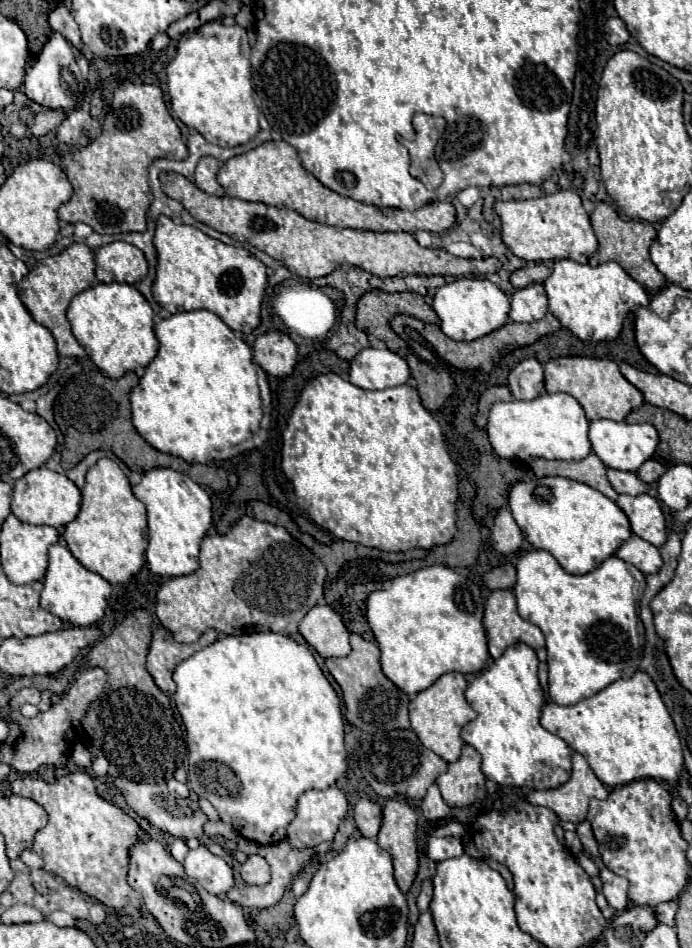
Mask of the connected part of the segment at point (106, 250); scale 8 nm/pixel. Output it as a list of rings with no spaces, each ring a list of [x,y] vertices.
[[[114,241],[96,251],[96,277],[102,283],[134,285],[148,275],[148,261],[140,249],[126,241]]]

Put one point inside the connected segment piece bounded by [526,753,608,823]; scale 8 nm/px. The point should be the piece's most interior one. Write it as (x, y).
(570, 802)

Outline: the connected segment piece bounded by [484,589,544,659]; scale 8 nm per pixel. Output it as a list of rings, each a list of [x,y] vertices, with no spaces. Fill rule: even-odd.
[[[510,589],[494,591],[486,601],[484,627],[488,633],[490,655],[496,659],[508,645],[526,643],[532,649],[544,647],[540,627],[524,621],[516,611],[516,597]]]

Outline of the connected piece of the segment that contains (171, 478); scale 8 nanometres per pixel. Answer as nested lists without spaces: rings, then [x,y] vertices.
[[[162,467],[148,471],[132,491],[148,509],[150,545],[146,559],[150,571],[162,577],[180,577],[194,573],[200,567],[200,543],[212,527],[212,501],[208,493],[188,475]]]

